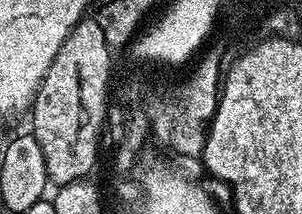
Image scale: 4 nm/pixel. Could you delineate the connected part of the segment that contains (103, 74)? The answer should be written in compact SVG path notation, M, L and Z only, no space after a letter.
M85 17L78 25L74 25L70 37L62 41L62 49L58 49L46 77L36 91L36 97L30 108L30 116L32 115L30 134L42 148L42 157L46 157L46 173L53 184L63 185L79 179L88 179L96 167L96 154L100 151L100 127L102 131L110 106L108 78L112 75L111 54L113 55L113 52L95 18Z

